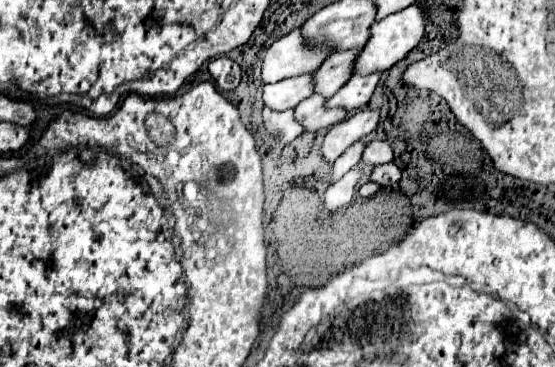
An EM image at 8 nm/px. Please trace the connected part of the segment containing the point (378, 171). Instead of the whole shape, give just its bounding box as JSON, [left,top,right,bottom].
[369,162,401,186]

